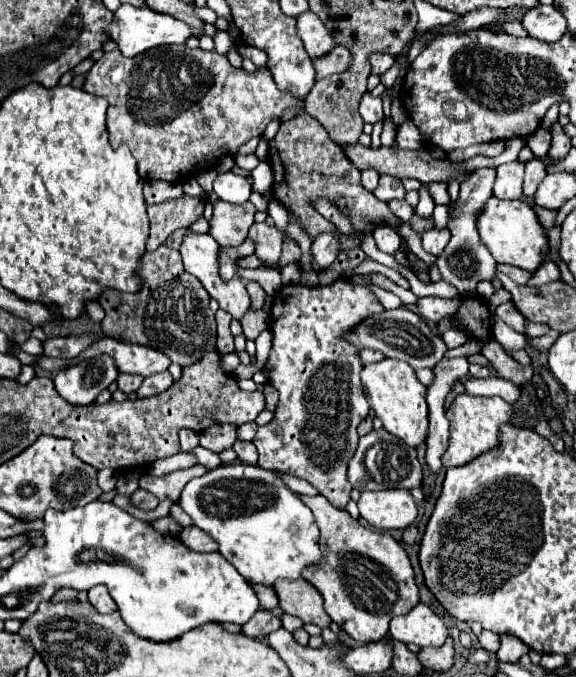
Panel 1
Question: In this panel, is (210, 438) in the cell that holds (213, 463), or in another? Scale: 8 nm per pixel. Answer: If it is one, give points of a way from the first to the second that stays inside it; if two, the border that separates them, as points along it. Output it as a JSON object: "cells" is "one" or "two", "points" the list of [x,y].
{"cells":"two","points":[[199,446],[204,447],[205,449],[209,449],[209,451],[213,451],[213,453],[219,454]]}

